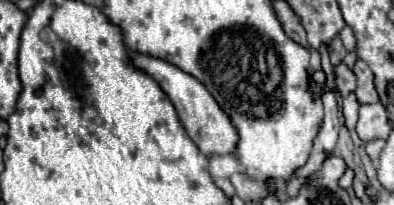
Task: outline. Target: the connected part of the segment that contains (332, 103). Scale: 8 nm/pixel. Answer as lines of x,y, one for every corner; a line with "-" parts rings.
334,91
324,93
322,97
322,105
324,105
324,121
322,127
314,139
314,149
310,153
310,159
298,167
298,171
294,173
296,177
306,177
314,171
320,169
322,161
334,151
336,139
338,139
338,127
340,127
340,111
338,111
338,97

